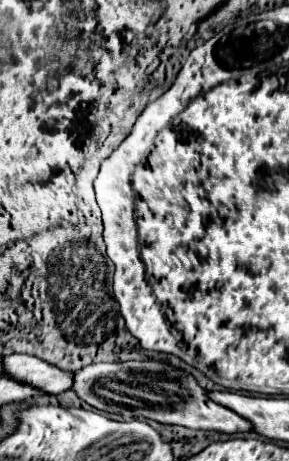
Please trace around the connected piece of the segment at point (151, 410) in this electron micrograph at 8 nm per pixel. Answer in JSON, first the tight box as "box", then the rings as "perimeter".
{"box":[72,362,250,432],"perimeter":[[[114,362],[114,364],[90,364],[72,374],[72,390],[80,400],[96,410],[108,414],[120,414],[124,418],[146,418],[160,424],[174,424],[192,430],[216,430],[216,432],[248,432],[250,426],[232,410],[212,402],[206,390],[200,388],[184,370],[178,370],[164,362]]]}

